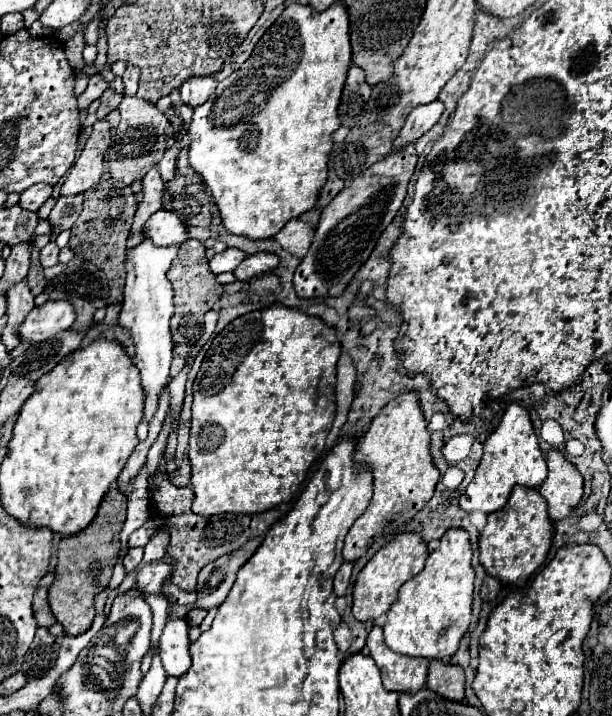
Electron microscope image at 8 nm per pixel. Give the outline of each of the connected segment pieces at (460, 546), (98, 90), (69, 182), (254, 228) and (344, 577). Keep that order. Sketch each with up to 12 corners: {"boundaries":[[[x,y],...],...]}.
{"boundaries":[[[448,529],[386,613],[392,651],[456,653],[472,615],[468,531]],[[100,73],[92,75],[86,91],[78,97],[78,111],[86,111],[108,83]],[[96,121],[62,195],[78,195],[100,181],[112,135]],[[286,5],[194,107],[188,161],[230,233],[314,207],[350,13]],[[344,561],[334,577],[334,593],[344,595],[352,563]]]}

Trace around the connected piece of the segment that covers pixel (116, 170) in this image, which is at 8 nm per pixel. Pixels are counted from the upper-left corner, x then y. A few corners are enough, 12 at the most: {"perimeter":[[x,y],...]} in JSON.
{"perimeter":[[124,95],[108,151],[132,185],[164,157],[172,125],[154,103]]}

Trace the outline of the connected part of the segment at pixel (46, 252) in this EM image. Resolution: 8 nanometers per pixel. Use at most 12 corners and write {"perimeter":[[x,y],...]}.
{"perimeter":[[50,241],[42,251],[39,260],[42,267],[58,263],[58,247]]}

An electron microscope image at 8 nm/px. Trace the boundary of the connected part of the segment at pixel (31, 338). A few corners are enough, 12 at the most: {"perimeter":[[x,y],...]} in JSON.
{"perimeter":[[68,301],[34,307],[20,325],[20,341],[40,343],[72,327]]}

